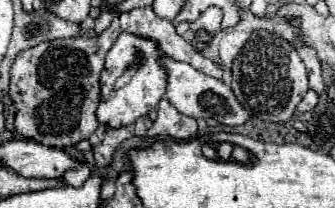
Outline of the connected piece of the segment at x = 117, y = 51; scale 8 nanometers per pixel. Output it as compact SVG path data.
M132 34L118 36L116 44L106 54L106 68L100 76L100 104L96 118L106 128L122 128L146 116L166 94L166 72L158 68L158 46L152 40L142 40Z

